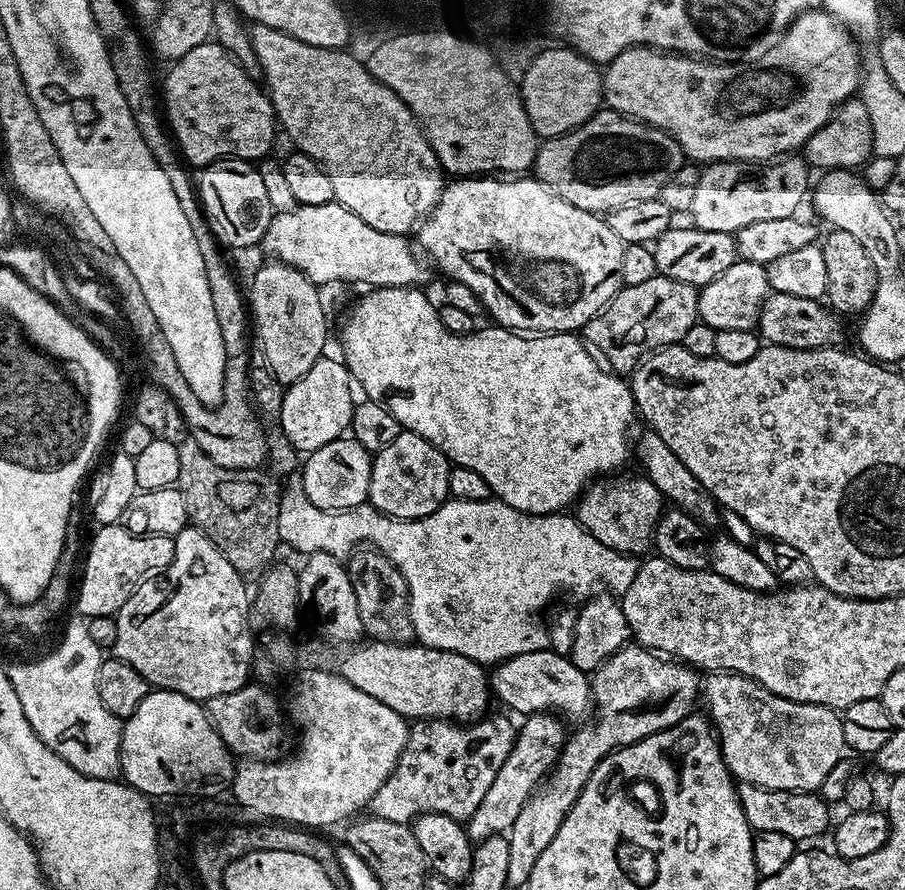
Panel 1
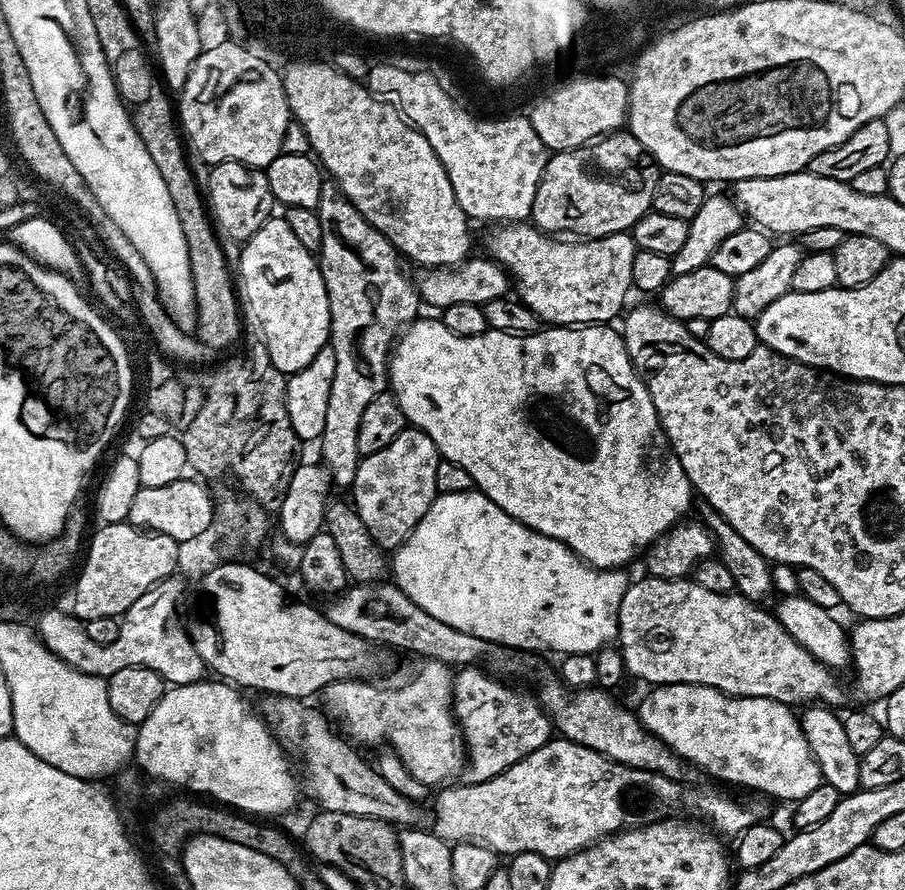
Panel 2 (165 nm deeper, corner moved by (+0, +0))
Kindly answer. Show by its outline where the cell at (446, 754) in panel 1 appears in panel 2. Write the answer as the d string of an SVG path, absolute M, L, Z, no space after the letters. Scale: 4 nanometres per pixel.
M464 666L455 673L452 683L452 702L454 715L464 737L466 763L462 769L462 780L466 784L486 782L498 774L502 774L510 766L514 766L526 754L534 754L538 746L548 743L554 736L554 725L547 712L544 711L535 695L520 696L516 688L511 688L503 679L495 675L487 676L480 666Z

